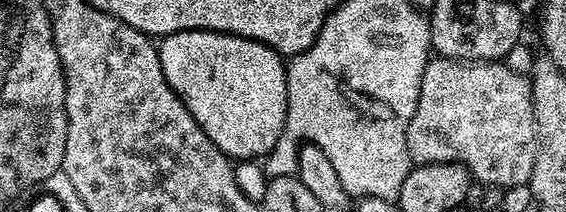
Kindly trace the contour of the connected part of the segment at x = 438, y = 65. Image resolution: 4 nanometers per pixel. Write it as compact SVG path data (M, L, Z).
M432 58L420 82L420 98L406 141L415 165L463 164L477 183L494 184L503 190L529 185L532 166L536 166L536 126L529 75L516 74L503 62Z

